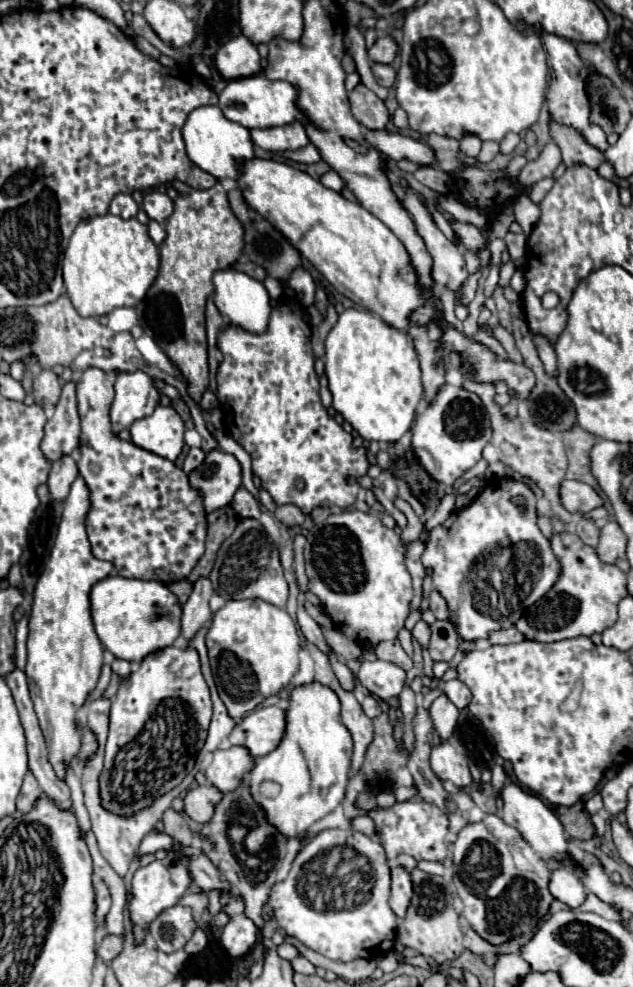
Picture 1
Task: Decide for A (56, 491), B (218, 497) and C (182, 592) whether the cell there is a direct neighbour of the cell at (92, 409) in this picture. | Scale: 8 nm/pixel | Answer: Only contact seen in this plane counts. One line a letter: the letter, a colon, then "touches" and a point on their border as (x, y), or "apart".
A: touches (77, 467)
B: touches (197, 492)
C: touches (176, 581)

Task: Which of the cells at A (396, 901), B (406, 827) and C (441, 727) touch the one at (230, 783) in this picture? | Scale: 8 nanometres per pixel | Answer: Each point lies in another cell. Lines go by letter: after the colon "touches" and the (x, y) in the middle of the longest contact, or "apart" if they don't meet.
A: apart
B: apart
C: apart

